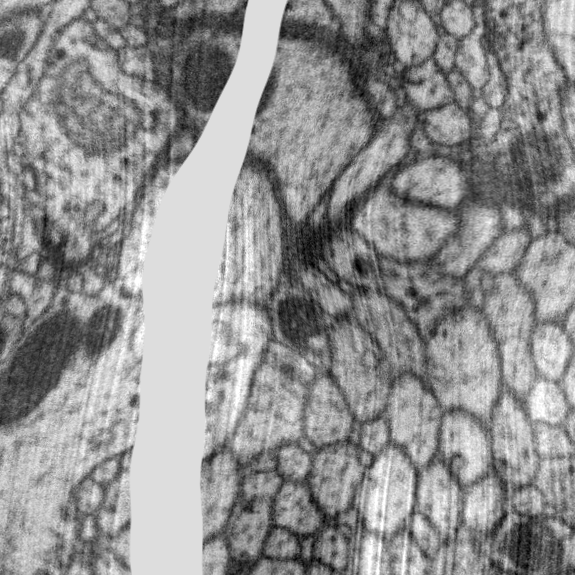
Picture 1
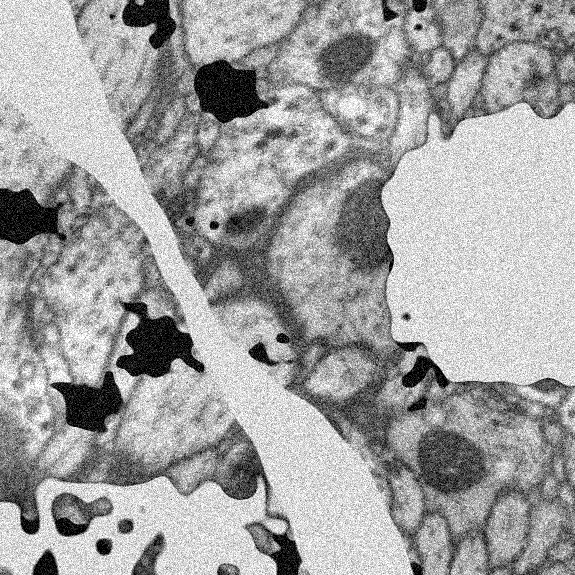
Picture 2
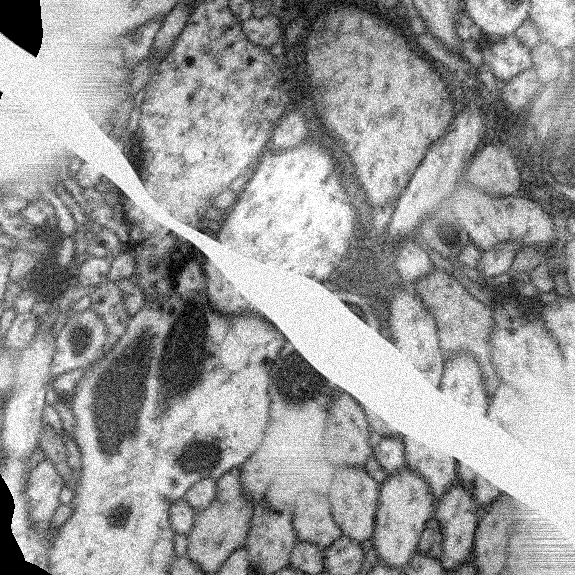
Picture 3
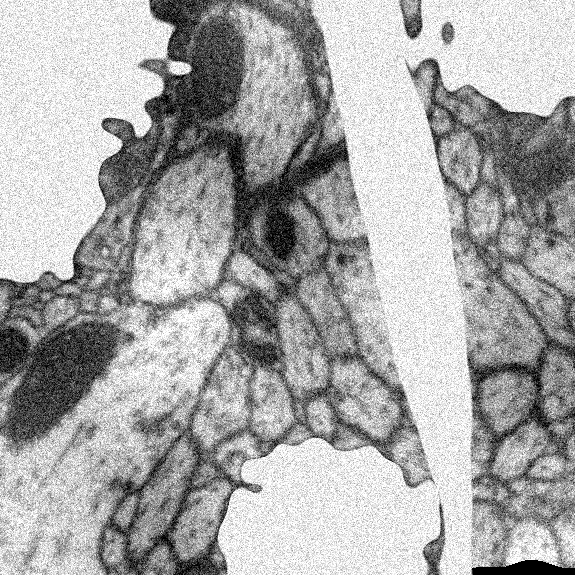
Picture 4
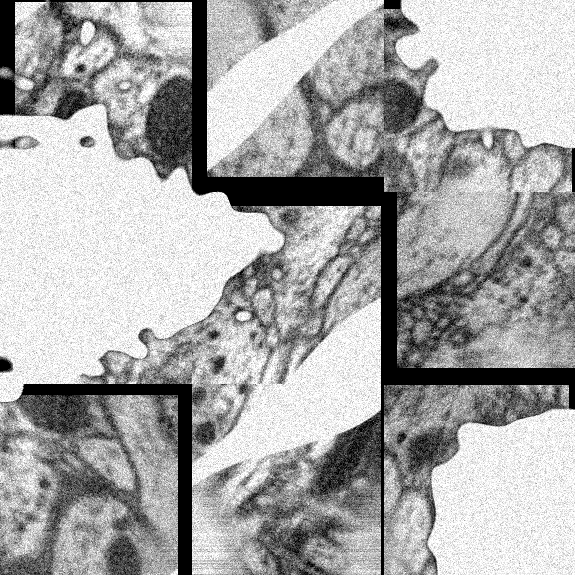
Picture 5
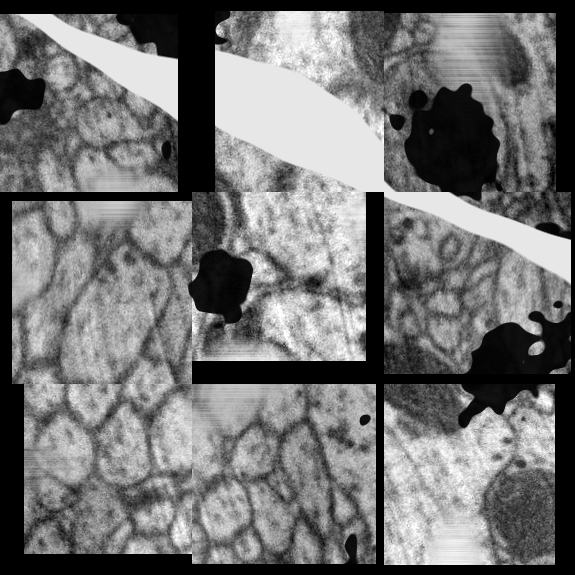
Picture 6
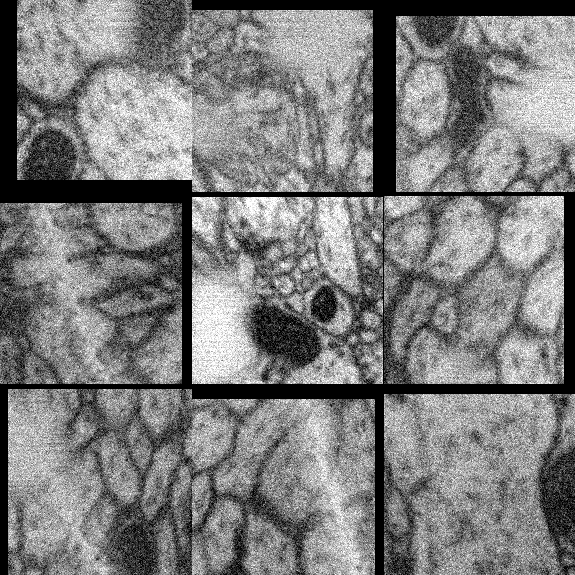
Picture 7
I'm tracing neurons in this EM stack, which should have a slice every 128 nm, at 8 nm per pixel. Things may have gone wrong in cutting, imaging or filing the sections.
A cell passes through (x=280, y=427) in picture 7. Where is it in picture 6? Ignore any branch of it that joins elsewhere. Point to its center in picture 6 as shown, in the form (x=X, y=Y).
(x=75, y=266)

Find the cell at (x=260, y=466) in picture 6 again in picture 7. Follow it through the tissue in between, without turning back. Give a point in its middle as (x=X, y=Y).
(x=117, y=396)

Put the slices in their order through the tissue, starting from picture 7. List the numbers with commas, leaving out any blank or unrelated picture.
7, 6, 4, 1, 3, 5, 2

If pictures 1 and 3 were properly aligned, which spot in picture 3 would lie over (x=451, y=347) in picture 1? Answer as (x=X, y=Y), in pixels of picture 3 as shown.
(x=506, y=310)

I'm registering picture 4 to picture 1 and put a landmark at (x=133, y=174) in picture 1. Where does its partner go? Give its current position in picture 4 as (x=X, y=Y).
(x=137, y=206)

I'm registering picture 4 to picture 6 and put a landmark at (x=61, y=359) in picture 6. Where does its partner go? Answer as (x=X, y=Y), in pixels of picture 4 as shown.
(x=523, y=316)

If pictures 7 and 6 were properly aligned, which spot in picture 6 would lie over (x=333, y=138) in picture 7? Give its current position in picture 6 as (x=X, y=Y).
(x=533, y=161)

